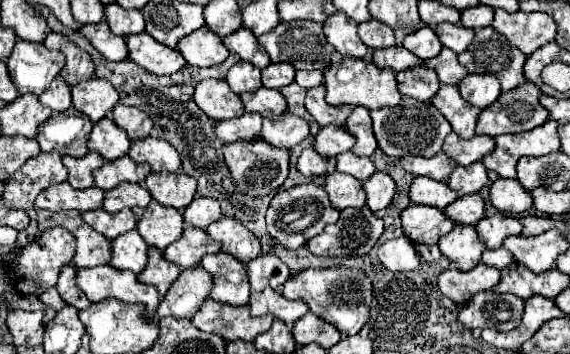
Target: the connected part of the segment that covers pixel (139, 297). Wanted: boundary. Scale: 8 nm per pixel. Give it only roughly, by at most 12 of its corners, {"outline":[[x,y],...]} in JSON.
{"outline":[[80,268],[78,286],[100,302],[144,304],[154,320],[160,294],[128,270]]}

